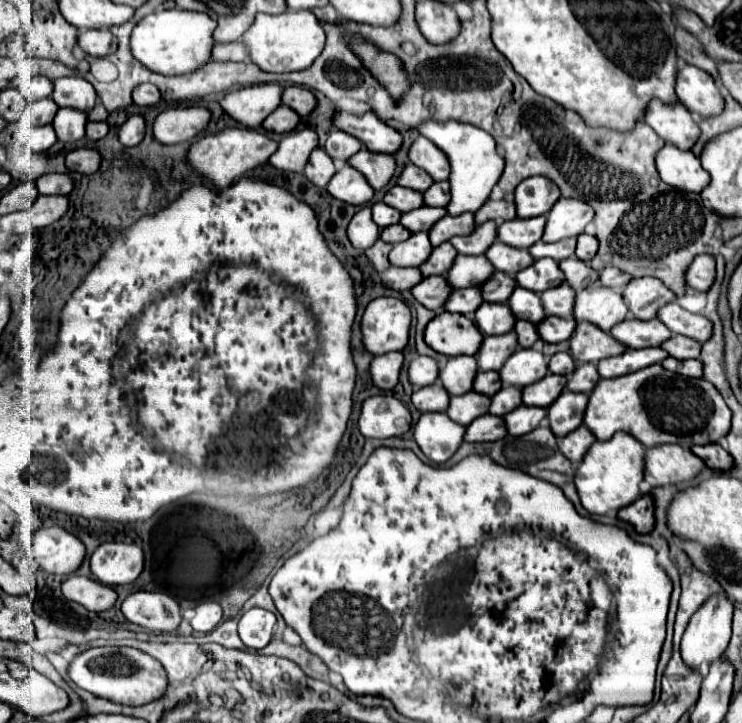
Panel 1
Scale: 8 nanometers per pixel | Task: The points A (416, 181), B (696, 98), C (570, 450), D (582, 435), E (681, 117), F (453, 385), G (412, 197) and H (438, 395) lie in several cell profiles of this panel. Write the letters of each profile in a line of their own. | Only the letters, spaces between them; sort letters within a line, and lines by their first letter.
A
B
C D
E
F
G
H

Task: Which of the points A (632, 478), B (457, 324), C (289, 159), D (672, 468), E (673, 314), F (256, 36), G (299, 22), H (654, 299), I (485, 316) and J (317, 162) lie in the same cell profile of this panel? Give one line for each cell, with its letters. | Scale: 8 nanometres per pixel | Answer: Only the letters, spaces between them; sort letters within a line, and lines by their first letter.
A
B
C
D
E
F G
H
I
J

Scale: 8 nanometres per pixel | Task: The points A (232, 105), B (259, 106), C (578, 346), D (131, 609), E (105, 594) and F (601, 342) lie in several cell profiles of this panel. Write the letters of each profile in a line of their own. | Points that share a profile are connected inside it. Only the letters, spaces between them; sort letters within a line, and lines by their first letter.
A B
C F
D
E

